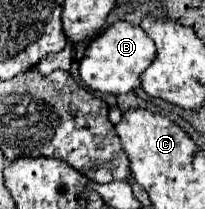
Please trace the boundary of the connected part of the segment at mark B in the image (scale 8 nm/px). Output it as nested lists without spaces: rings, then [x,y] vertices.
[[[118,20],[88,42],[84,56],[80,60],[80,78],[86,86],[100,90],[104,94],[126,94],[140,86],[140,76],[152,64],[154,56],[156,46],[148,38],[148,34],[136,24]]]

